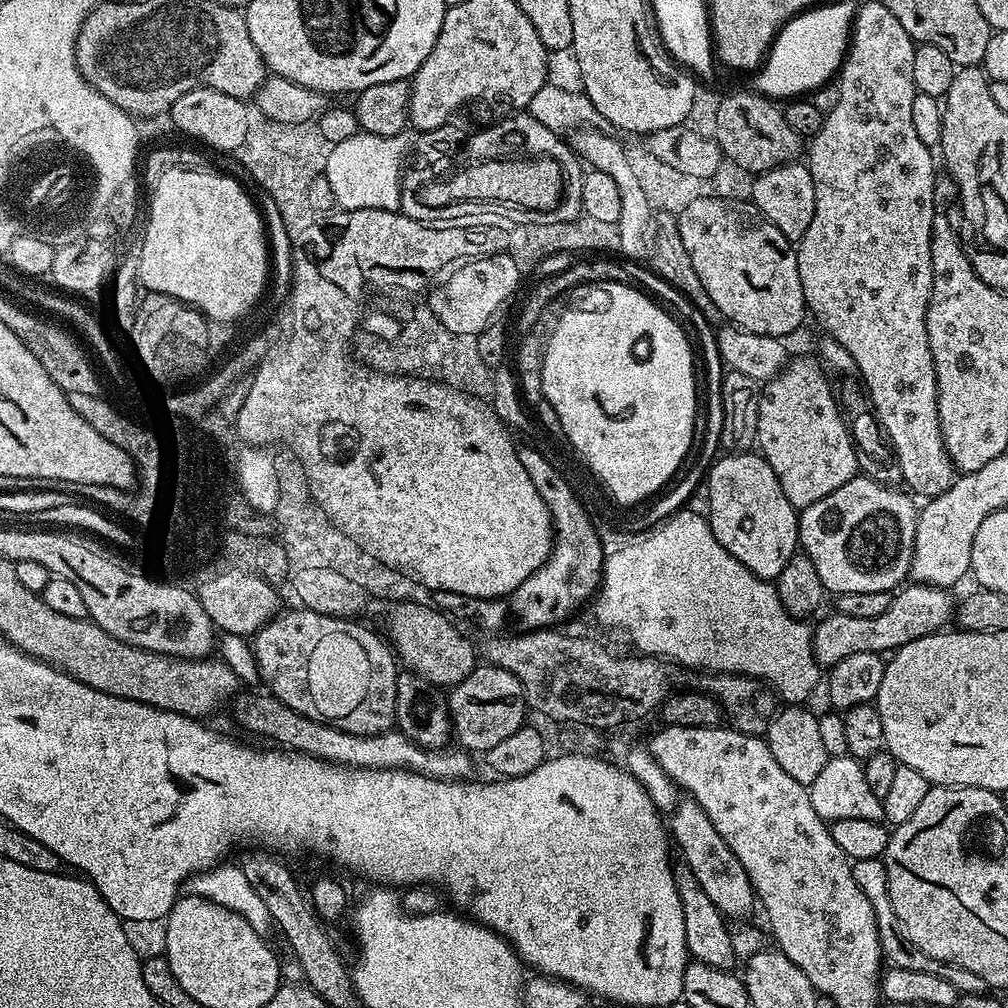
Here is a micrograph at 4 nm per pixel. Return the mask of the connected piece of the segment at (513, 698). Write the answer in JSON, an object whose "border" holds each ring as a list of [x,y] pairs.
{"border":[[[476,666],[464,681],[450,688],[446,705],[451,716],[451,731],[455,743],[472,754],[483,754],[514,730],[525,727],[526,701],[524,691],[513,672],[495,666]]]}

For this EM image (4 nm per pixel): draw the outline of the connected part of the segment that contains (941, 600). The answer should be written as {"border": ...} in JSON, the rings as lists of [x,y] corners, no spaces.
{"border":[[[909,583],[901,587],[893,595],[890,606],[886,606],[886,611],[878,614],[878,618],[850,618],[839,614],[831,614],[820,625],[812,628],[812,652],[816,656],[816,663],[821,666],[831,666],[842,662],[842,658],[850,658],[850,654],[862,654],[863,652],[878,652],[881,654],[891,654],[897,648],[906,646],[923,636],[932,636],[935,632],[941,631],[948,619],[954,616],[954,602],[952,606],[953,593],[946,588],[939,588],[933,584]]]}

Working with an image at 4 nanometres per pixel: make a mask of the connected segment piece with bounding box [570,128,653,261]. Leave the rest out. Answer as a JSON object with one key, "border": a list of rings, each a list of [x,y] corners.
{"border":[[[577,128],[571,133],[570,139],[577,152],[575,155],[589,169],[610,174],[610,178],[614,178],[614,183],[618,185],[618,194],[622,194],[622,214],[618,220],[621,222],[620,228],[623,231],[624,248],[627,248],[627,259],[640,260],[643,256],[645,259],[650,252],[648,232],[652,229],[653,210],[633,173],[630,152],[627,152],[614,137],[607,136],[600,128]]]}

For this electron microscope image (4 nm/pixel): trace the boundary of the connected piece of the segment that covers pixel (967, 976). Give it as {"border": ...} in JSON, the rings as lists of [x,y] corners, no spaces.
{"border":[[[866,858],[865,860],[855,861],[852,866],[852,877],[854,882],[858,882],[862,894],[866,894],[866,898],[874,910],[880,948],[884,952],[885,961],[891,967],[901,968],[902,970],[923,970],[926,974],[938,974],[938,978],[942,978],[945,982],[950,982],[950,986],[954,986],[957,993],[960,994],[965,992],[970,994],[989,994],[990,989],[987,982],[982,978],[978,978],[978,974],[970,974],[970,970],[962,970],[961,968],[940,964],[934,958],[922,954],[922,950],[918,950],[918,946],[914,946],[914,942],[910,942],[910,938],[904,932],[902,922],[898,922],[898,914],[894,914],[894,906],[890,906],[890,886],[886,878],[886,866],[883,859]]]}

